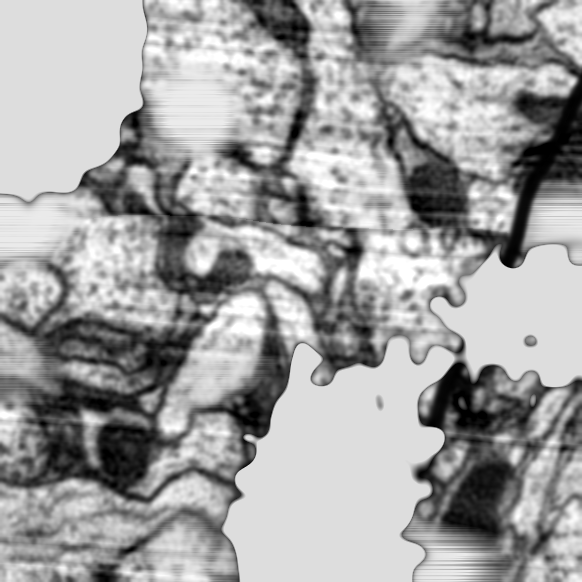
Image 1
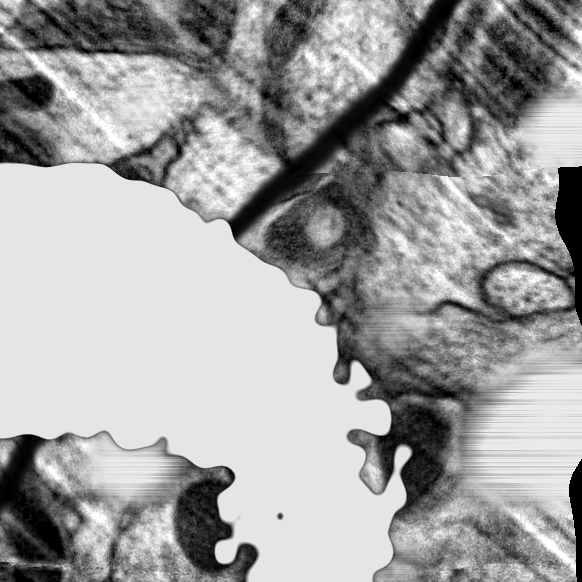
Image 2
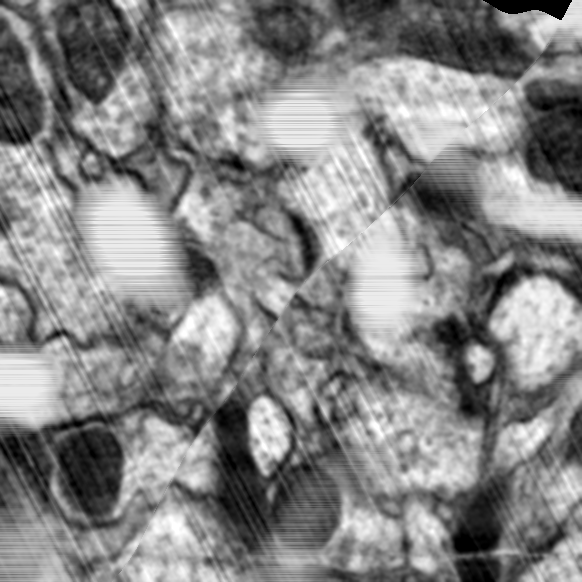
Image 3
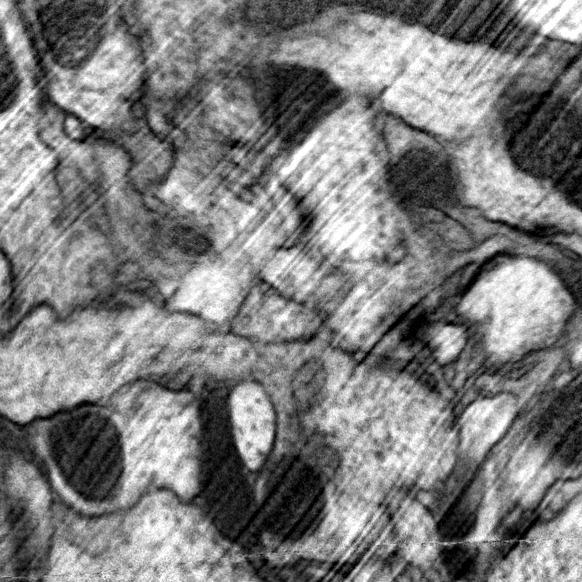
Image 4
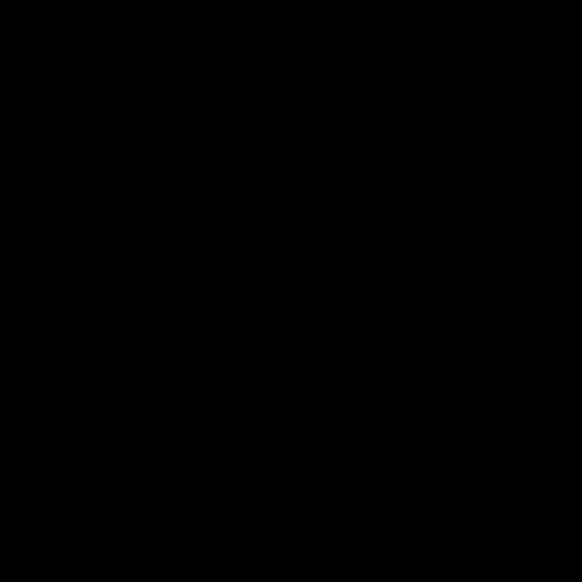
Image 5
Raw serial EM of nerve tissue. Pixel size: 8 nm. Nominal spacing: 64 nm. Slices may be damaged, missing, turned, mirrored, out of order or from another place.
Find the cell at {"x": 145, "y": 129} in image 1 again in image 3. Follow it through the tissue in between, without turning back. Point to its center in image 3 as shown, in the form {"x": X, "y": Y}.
{"x": 164, "y": 180}

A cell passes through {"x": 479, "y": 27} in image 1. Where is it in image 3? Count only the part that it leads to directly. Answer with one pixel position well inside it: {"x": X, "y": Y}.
{"x": 483, "y": 9}

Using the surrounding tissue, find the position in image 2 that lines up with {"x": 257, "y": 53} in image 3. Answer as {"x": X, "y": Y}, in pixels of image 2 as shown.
{"x": 309, "y": 49}

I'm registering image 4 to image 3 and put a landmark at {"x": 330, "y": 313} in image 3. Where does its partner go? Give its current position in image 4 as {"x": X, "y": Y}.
{"x": 302, "y": 300}

